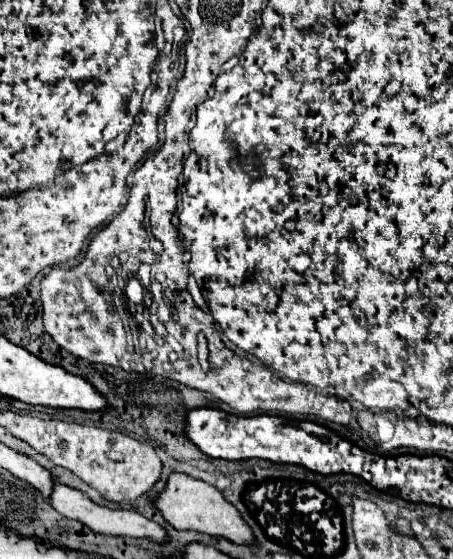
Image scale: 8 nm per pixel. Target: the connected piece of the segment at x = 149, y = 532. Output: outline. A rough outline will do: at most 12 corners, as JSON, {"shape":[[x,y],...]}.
{"shape":[[56,484],[50,504],[106,536],[168,542],[162,526],[134,510],[112,510]]}

